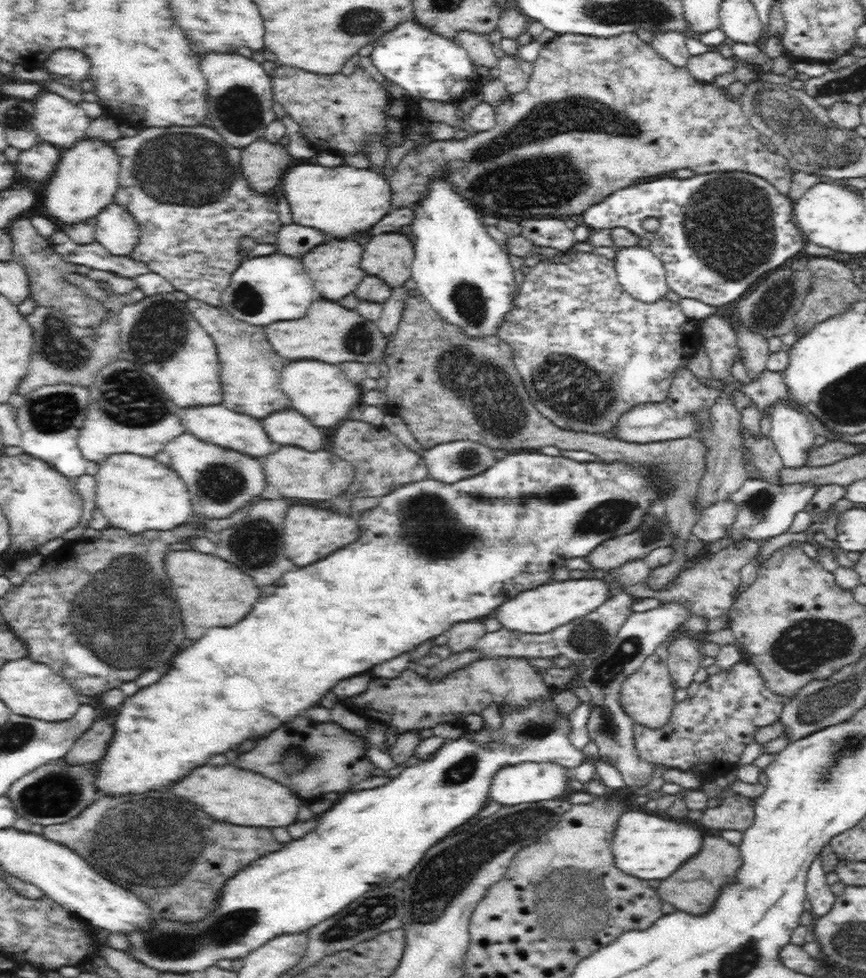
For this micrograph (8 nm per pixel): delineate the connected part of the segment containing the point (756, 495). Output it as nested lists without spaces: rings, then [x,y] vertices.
[[[759,480],[746,481],[742,488],[730,495],[730,499],[740,503],[740,516],[728,536],[734,536],[736,541],[739,541],[742,537],[768,539],[786,532],[795,514],[804,510],[806,503],[813,497],[815,488],[816,486],[802,486],[801,484],[780,486]]]

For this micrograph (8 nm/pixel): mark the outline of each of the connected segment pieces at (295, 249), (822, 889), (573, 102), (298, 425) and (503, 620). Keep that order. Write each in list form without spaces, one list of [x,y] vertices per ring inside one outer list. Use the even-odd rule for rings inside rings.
[[[284,224],[275,234],[274,252],[290,256],[290,258],[302,258],[310,250],[324,246],[332,240],[338,240],[340,236],[336,234],[326,234],[316,228],[306,228],[306,226],[296,226],[296,224]]]
[[[816,855],[807,873],[806,892],[810,902],[810,914],[815,918],[824,916],[834,904],[836,896],[825,881],[826,872],[822,868],[822,858]]]
[[[577,34],[556,35],[547,42],[541,49],[540,54],[533,63],[533,72],[528,81],[526,90],[520,94],[510,95],[508,99],[499,106],[495,107],[497,122],[491,130],[474,132],[471,138],[464,141],[432,142],[426,149],[418,152],[409,152],[402,158],[394,174],[387,179],[390,194],[390,206],[394,210],[400,208],[410,208],[423,191],[423,186],[428,184],[428,178],[434,170],[446,160],[452,159],[453,182],[456,184],[456,191],[462,193],[466,199],[476,204],[480,209],[490,215],[498,216],[518,216],[518,218],[570,218],[571,216],[582,216],[588,208],[595,204],[600,204],[604,198],[612,196],[613,192],[628,187],[628,184],[636,184],[640,178],[664,174],[676,168],[688,168],[696,175],[708,174],[708,172],[748,172],[755,176],[760,176],[768,180],[778,192],[788,195],[792,191],[792,182],[795,176],[795,168],[790,165],[790,161],[779,153],[770,152],[766,148],[765,139],[762,135],[744,120],[742,108],[734,101],[729,100],[718,88],[710,83],[702,83],[691,75],[687,67],[677,67],[674,63],[666,60],[660,55],[652,44],[642,41],[636,34],[624,34],[618,38],[604,40],[593,36]],[[656,144],[668,150],[654,150]]]
[[[284,410],[266,416],[262,420],[262,428],[274,444],[298,446],[310,452],[316,448],[324,448],[324,434],[298,412]]]
[[[568,579],[554,581],[540,587],[520,592],[517,596],[502,602],[493,610],[493,617],[504,631],[520,635],[550,635],[562,626],[578,622],[597,610],[609,597],[609,586],[604,580]]]

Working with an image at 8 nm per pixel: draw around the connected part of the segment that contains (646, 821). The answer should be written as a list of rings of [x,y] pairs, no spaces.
[[[626,810],[613,824],[609,838],[609,852],[614,868],[622,875],[640,880],[664,880],[672,876],[680,864],[699,849],[705,833],[688,821],[668,818],[666,815]]]

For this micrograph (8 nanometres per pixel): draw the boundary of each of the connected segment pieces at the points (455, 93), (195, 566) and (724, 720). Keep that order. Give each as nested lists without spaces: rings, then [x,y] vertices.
[[[415,19],[406,20],[394,28],[392,31],[381,34],[380,38],[374,42],[375,47],[370,58],[388,80],[398,84],[406,92],[412,104],[417,106],[420,102],[427,100],[456,105],[466,94],[476,96],[481,92],[482,77],[475,71],[474,59],[455,37],[434,34],[431,28],[423,27]]]
[[[167,550],[164,558],[166,574],[184,614],[184,624],[190,638],[202,638],[210,628],[230,628],[240,622],[260,598],[254,580],[242,574],[234,564],[196,550]]]
[[[741,661],[717,674],[710,675],[706,681],[699,683],[698,690],[692,696],[675,704],[670,720],[665,726],[649,728],[638,725],[635,729],[636,747],[640,755],[650,764],[667,769],[674,768],[674,770],[692,774],[696,778],[715,780],[737,769],[738,762],[742,760],[746,748],[756,743],[761,729],[772,727],[772,724],[780,721],[784,714],[784,706],[790,700],[791,697],[772,691],[762,673],[754,665]]]

